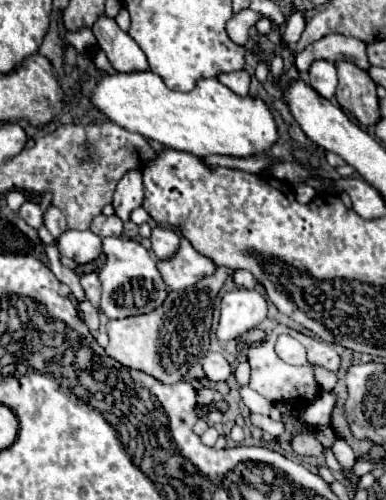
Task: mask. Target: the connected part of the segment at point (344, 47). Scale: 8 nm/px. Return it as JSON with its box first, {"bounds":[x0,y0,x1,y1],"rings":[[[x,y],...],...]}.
{"bounds":[295,34,369,72],"rings":[[[327,34],[321,40],[309,44],[307,48],[303,48],[301,52],[295,54],[295,66],[297,66],[299,72],[303,72],[317,58],[323,58],[323,60],[329,60],[329,62],[349,60],[363,70],[369,68],[365,44],[357,38],[349,38],[349,36],[343,36],[343,34]]]}

